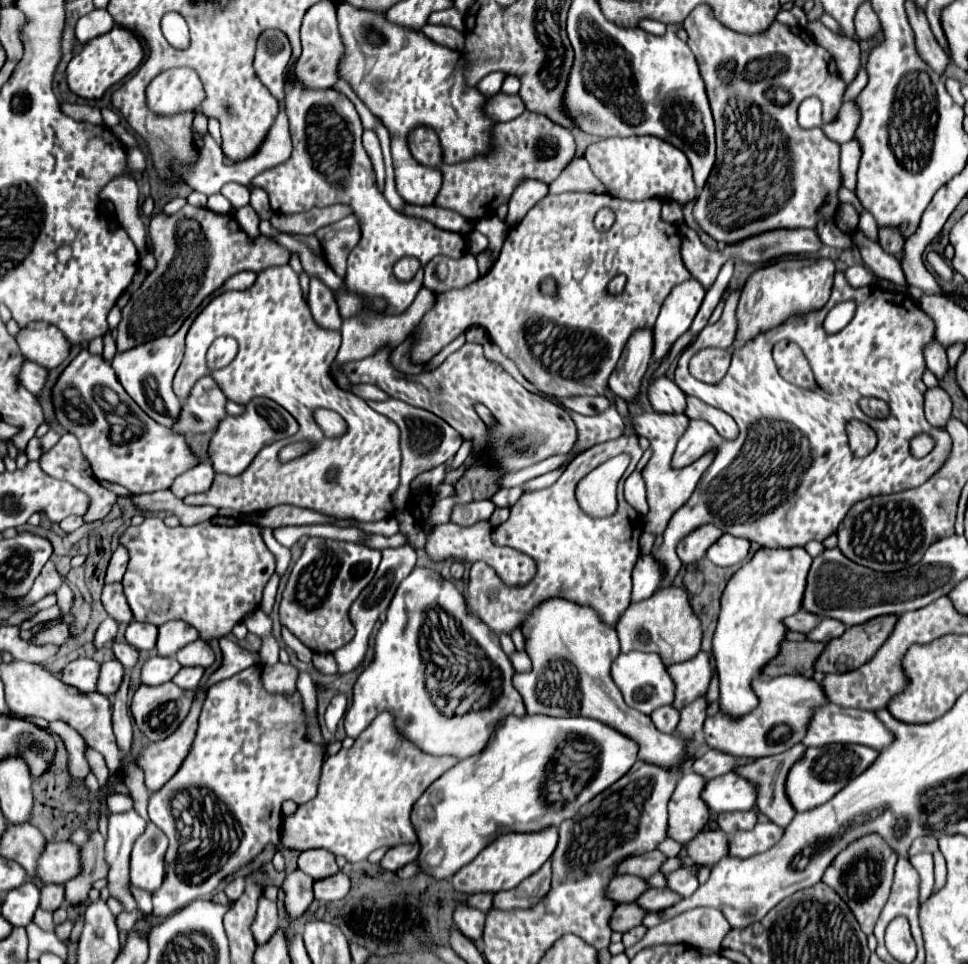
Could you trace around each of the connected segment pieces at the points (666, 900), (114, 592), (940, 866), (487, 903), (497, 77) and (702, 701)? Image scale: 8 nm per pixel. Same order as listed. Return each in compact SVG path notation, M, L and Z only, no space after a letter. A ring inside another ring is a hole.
M661 873L647 877L647 883L651 885L651 889L647 889L647 893L643 893L643 895L639 895L639 899L635 899L637 905L643 905L643 909L647 909L647 911L663 911L663 909L675 905L681 897L677 893L671 893L663 881L665 879Z
M117 581L117 583L111 583L111 585L105 585L103 589L103 595L101 595L101 601L107 609L107 613L117 619L119 623L129 623L133 621L133 613L127 605L127 599L123 597L123 583Z
M937 851L935 853L935 885L933 885L933 893L937 893L945 885L945 875L947 875L947 871L945 871L945 859Z
M475 893L467 899L467 903L483 913L487 913L491 909L491 903L493 903L493 895L491 893Z
M503 71L489 73L487 77L483 77L483 79L481 79L481 83L479 83L477 87L479 87L479 91L481 91L483 95L493 97L493 95L497 95L497 93L501 91L501 83L503 83L503 79L505 79L505 77L507 77L507 75L505 75Z
M699 697L699 701L693 701L691 705L687 705L683 711L681 711L681 721L677 725L677 735L679 737L685 737L685 739L691 739L693 735L697 735L701 729L703 729L703 721L707 717L707 697Z

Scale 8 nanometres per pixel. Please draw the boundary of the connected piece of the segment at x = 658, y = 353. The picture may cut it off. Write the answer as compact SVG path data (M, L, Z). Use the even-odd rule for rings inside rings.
M691 277L683 285L677 285L661 307L655 323L655 349L653 359L663 359L671 345L691 327L693 317L705 297L705 287Z

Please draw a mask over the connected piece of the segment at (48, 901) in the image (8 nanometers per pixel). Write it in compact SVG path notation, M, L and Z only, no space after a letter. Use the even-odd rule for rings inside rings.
M43 885L41 887L41 907L55 911L65 903L65 887L63 885Z

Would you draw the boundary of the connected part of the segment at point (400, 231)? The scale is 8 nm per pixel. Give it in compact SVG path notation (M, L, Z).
M291 81L285 85L283 103L287 109L291 129L293 144L291 157L283 165L275 165L275 169L259 173L251 185L261 187L269 195L271 209L275 213L289 215L335 203L349 205L353 213L359 217L363 239L355 245L355 249L349 255L347 273L343 277L345 287L335 291L339 313L343 319L355 317L369 305L367 299L373 297L383 297L387 301L387 307L383 311L369 307L371 313L381 315L403 313L413 303L417 291L423 285L423 269L419 269L411 281L399 281L393 275L393 265L401 257L417 257L421 265L425 265L439 253L451 259L459 259L467 251L465 239L459 233L437 229L433 223L425 219L407 217L385 205L385 197L377 191L375 185L371 159L367 157L363 145L359 145L361 135L345 135L364 131L361 119L347 97L343 97L333 88L305 89L302 85L295 85Z

